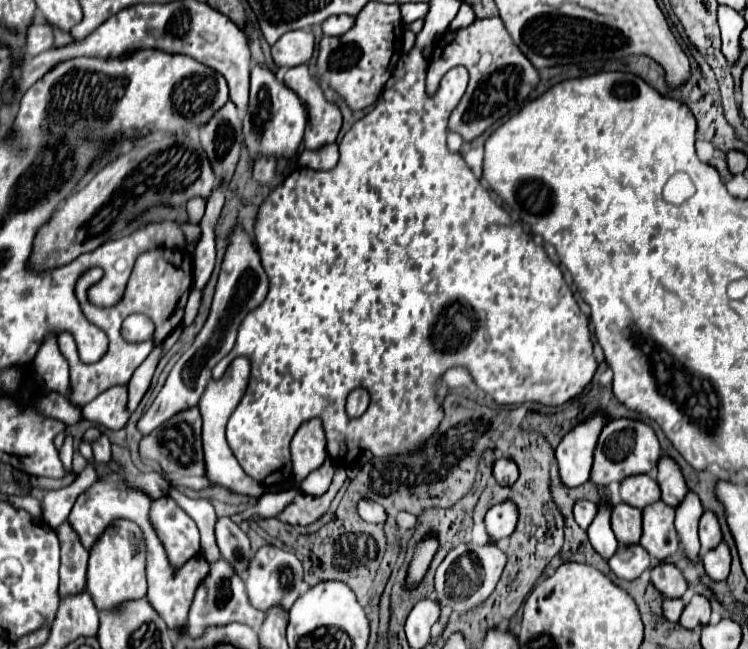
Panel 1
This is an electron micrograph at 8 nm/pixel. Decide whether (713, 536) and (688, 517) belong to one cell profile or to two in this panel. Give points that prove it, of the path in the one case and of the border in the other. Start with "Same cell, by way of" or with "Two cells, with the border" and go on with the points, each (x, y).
Two cells, with the border (701, 555), (701, 544), (699, 541), (699, 521), (702, 517), (702, 514), (705, 511)

